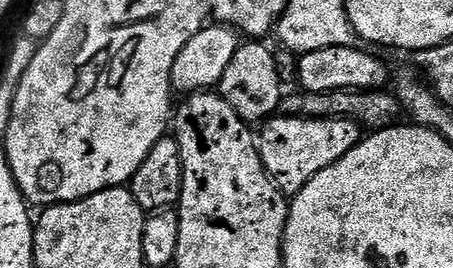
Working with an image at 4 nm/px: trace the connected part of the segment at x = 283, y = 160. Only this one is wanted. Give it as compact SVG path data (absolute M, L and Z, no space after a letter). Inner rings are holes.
M273 116L263 123L262 129L264 131L258 134L262 164L276 187L286 196L296 195L306 183L314 180L314 176L318 176L318 172L342 160L346 152L362 141L362 126L351 118Z

